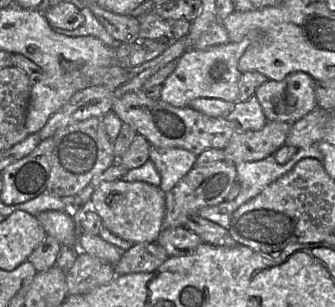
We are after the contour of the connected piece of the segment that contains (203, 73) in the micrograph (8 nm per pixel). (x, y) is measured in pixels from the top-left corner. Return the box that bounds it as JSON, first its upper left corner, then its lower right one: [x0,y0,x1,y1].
[160,32,256,107]

